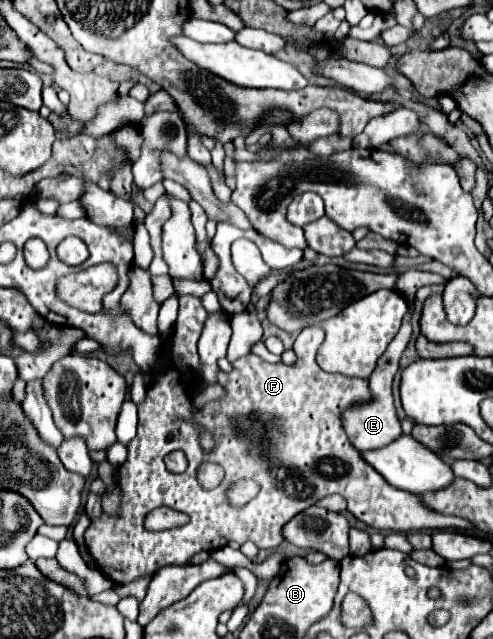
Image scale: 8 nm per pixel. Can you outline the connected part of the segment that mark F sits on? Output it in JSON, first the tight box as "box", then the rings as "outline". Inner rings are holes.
{"box":[87,295,475,585],"outline":[[[191,295],[179,297],[179,317],[173,325],[169,345],[175,353],[183,355],[181,359],[189,367],[189,371],[183,373],[171,363],[169,357],[159,357],[161,367],[153,375],[153,383],[147,391],[145,403],[139,405],[137,437],[127,445],[129,457],[119,467],[119,485],[123,489],[121,515],[119,515],[119,519],[103,515],[99,521],[93,521],[87,529],[89,553],[97,559],[99,571],[103,575],[107,575],[113,583],[127,585],[131,581],[137,581],[139,577],[153,575],[161,567],[167,567],[167,565],[189,565],[189,561],[193,559],[195,553],[215,551],[231,541],[237,541],[239,545],[245,541],[253,541],[255,545],[259,545],[259,549],[275,549],[283,543],[283,527],[287,525],[287,521],[291,521],[297,513],[315,505],[319,499],[323,499],[331,493],[343,495],[347,501],[347,509],[357,519],[361,519],[363,523],[367,523],[375,529],[381,529],[381,531],[449,529],[449,527],[467,529],[467,531],[475,529],[471,525],[471,521],[455,517],[455,515],[435,513],[417,495],[411,495],[407,491],[399,491],[399,489],[391,487],[383,479],[383,475],[379,475],[363,459],[363,455],[349,443],[347,433],[343,429],[343,413],[357,405],[373,401],[373,393],[369,389],[369,379],[327,373],[315,363],[315,351],[317,351],[319,343],[323,341],[323,331],[319,327],[307,327],[297,336],[293,349],[297,351],[299,361],[295,365],[285,365],[285,363],[273,365],[253,353],[239,358],[232,363],[233,371],[231,373],[219,373],[219,383],[227,389],[227,397],[223,397],[219,401],[211,401],[211,403],[207,403],[207,407],[203,407],[203,411],[195,413],[191,409],[191,403],[185,393],[193,391],[193,387],[195,387],[195,371],[199,365],[197,341],[203,331],[207,315],[209,313],[205,311],[201,299],[191,297]],[[195,423],[205,425],[215,435],[217,449],[213,453],[205,455],[203,449],[199,447],[199,433],[197,433]],[[285,427],[287,427],[287,437],[281,435],[285,431]],[[175,449],[181,449],[189,459],[189,467],[181,475],[167,471],[167,467],[163,463],[165,455],[169,455]],[[205,461],[217,463],[225,469],[223,489],[211,489],[211,491],[199,489],[197,469]],[[241,479],[253,479],[255,483],[259,483],[261,489],[259,489],[257,497],[253,497],[245,507],[233,507],[227,499],[227,487],[231,487],[233,483],[237,483]],[[163,505],[183,511],[183,513],[191,513],[191,521],[183,527],[161,531],[161,533],[147,531],[143,527],[145,515],[157,507],[163,507]]]}

